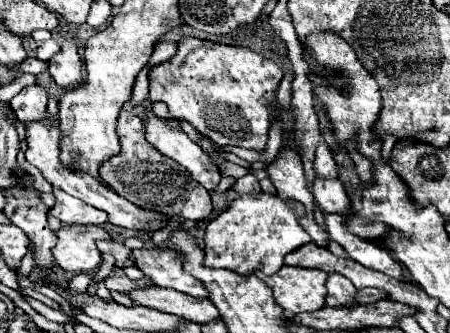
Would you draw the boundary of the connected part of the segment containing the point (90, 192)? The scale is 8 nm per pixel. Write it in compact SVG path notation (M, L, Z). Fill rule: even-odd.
M45 114L39 122L25 122L25 132L27 132L27 152L25 152L27 162L33 164L47 178L47 182L51 182L53 186L57 186L57 188L65 190L67 194L71 194L71 196L107 212L109 222L113 226L119 226L119 228L125 228L125 230L135 230L135 232L139 232L139 230L161 230L173 220L173 216L143 210L143 208L127 202L125 198L117 196L113 190L109 190L103 182L95 180L93 176L81 174L81 172L75 172L75 170L63 166L61 158L59 158L59 142L63 138L63 134L59 130L59 116Z

